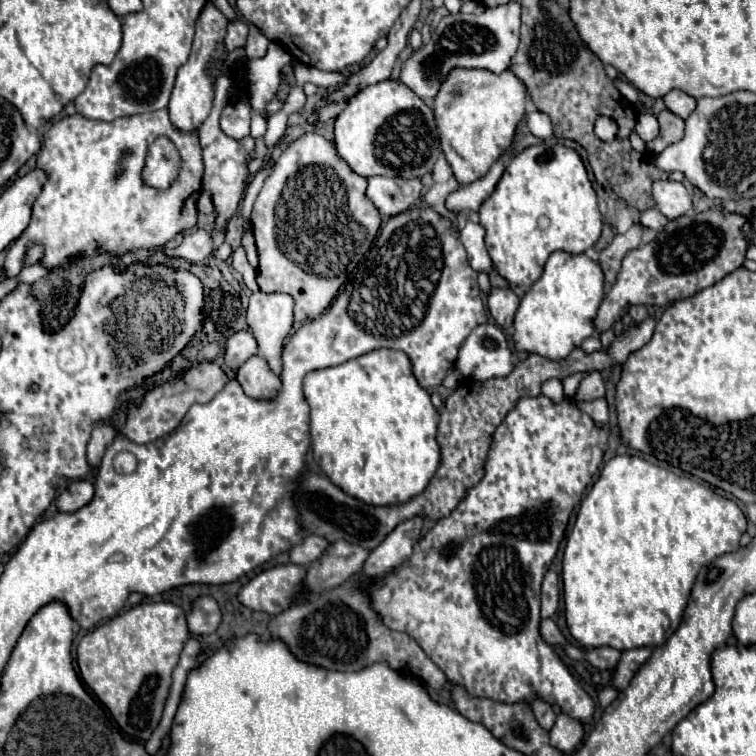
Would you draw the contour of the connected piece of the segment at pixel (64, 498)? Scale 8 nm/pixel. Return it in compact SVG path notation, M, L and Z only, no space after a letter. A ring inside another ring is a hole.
M76 480L76 482L70 482L66 490L60 492L60 496L56 500L56 508L58 508L58 512L76 512L82 506L86 506L92 496L94 496L92 482Z

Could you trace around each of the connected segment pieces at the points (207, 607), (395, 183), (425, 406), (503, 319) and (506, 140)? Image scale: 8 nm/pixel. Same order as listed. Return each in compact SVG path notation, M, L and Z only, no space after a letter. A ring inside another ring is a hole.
M200 596L192 602L192 610L186 614L188 628L192 634L212 634L220 626L222 614L218 608L218 602L212 596Z
M374 176L368 180L366 196L382 216L396 216L412 208L422 194L420 178L386 178Z
M378 348L372 352L366 352L358 358L352 358L344 364L332 366L332 368L324 368L324 370L314 370L310 374L306 374L304 378L304 396L310 404L310 436L312 436L312 456L314 462L320 466L320 470L342 490L346 490L346 494L362 500L362 502L370 502L374 506L388 506L388 504L402 504L408 502L412 496L420 494L428 482L432 480L438 462L440 462L440 448L436 442L436 426L438 426L438 412L430 402L430 394L418 384L418 380L414 378L412 372L412 362L410 358L402 352L402 350L392 350L392 348Z
M490 288L488 292L490 316L504 330L512 328L512 320L518 310L518 304L520 304L520 298L510 288Z
M452 68L434 98L434 118L442 152L458 180L466 186L480 180L510 148L514 130L526 114L526 90L512 70L494 74L480 68Z

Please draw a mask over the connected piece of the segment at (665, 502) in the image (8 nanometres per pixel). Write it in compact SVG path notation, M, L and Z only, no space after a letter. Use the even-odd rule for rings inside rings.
M614 456L584 496L576 524L566 538L562 582L570 634L584 648L610 646L622 652L638 646L662 646L668 630L678 628L698 570L706 562L738 550L744 532L746 518L738 504L716 494L701 480L678 475L638 456Z

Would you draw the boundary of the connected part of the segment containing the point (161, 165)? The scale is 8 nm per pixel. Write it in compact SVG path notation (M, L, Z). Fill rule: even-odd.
M158 138L148 150L142 178L149 186L165 190L166 186L170 186L170 182L174 182L178 166L180 158L176 146L168 138Z

